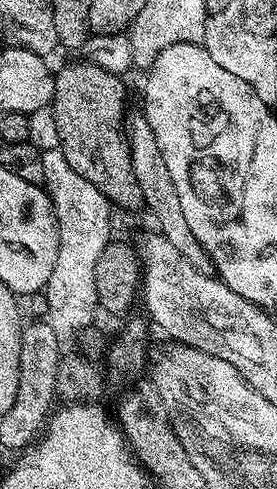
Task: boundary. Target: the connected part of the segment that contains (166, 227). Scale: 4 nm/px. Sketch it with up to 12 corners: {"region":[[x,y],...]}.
{"region":[[128,112],[133,175],[158,232],[197,269],[211,258],[189,231],[153,127]]}

